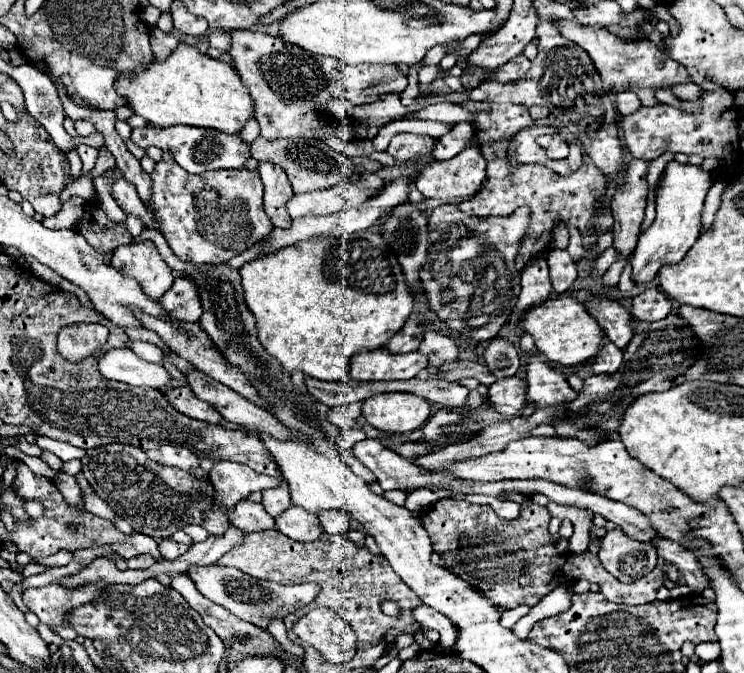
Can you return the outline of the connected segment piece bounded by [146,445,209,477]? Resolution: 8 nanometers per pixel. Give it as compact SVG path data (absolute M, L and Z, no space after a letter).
M163 445L163 447L157 447L152 450L148 450L147 455L153 461L157 463L165 463L165 465L171 465L171 467L181 467L197 477L209 477L201 467L199 467L199 459L197 455L187 449L187 447L175 447L175 445Z

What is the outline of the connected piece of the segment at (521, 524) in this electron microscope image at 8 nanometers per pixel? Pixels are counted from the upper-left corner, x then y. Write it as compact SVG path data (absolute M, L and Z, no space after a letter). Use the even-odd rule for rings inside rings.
M447 497L447 499L439 499L429 511L425 511L421 523L431 537L433 551L441 555L443 565L449 567L451 573L471 583L471 587L491 597L493 603L501 609L515 609L519 605L527 605L529 597L541 601L547 593L557 589L557 583L573 581L573 579L575 581L585 579L589 583L597 583L601 587L601 593L615 603L639 605L657 599L657 591L665 583L665 573L659 567L655 567L649 575L633 583L621 583L607 573L599 563L599 557L589 551L581 555L575 553L561 555L555 549L555 543L551 543L551 535L547 531L549 519L551 519L549 511L537 503L521 505L519 517L507 521L501 519L489 505L471 505L467 501ZM503 555L509 555L509 559L501 559ZM489 559L499 559L497 567L491 565L491 567L469 569ZM457 567L465 567L465 569L457 569Z

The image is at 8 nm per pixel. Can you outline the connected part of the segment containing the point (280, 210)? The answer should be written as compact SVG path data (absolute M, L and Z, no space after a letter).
M259 163L259 173L261 173L261 181L265 185L265 197L263 197L265 213L273 227L287 229L291 225L291 217L287 215L285 203L293 197L291 183L289 183L287 175L283 173L283 169L273 163Z

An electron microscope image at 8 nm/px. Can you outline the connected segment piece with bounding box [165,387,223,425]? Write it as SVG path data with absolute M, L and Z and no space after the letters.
M189 387L169 389L169 391L165 391L165 397L177 411L181 411L187 417L193 417L193 419L199 419L205 423L213 423L213 425L219 425L223 421L219 411L211 403L197 399Z

